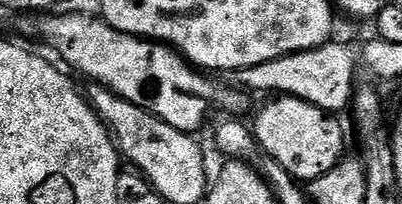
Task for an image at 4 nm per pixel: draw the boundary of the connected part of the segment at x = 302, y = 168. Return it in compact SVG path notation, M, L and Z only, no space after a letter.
M279 95L270 98L252 123L257 147L271 156L288 174L299 182L309 182L328 174L332 166L344 159L346 136L330 112L295 96Z

